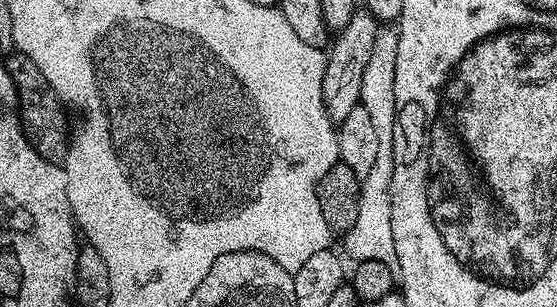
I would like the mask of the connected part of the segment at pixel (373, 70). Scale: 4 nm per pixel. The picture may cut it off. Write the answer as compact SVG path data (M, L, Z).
M382 28L378 31L378 39L372 52L372 60L368 60L364 68L364 80L360 84L360 104L368 108L368 116L372 116L372 125L376 128L376 140L380 144L376 156L376 164L371 170L361 175L362 195L358 201L356 224L345 231L347 259L354 258L355 263L364 260L380 260L396 276L400 275L400 260L396 260L396 248L392 244L392 168L394 167L394 121L398 115L396 104L396 48L398 47L398 31L394 28Z

